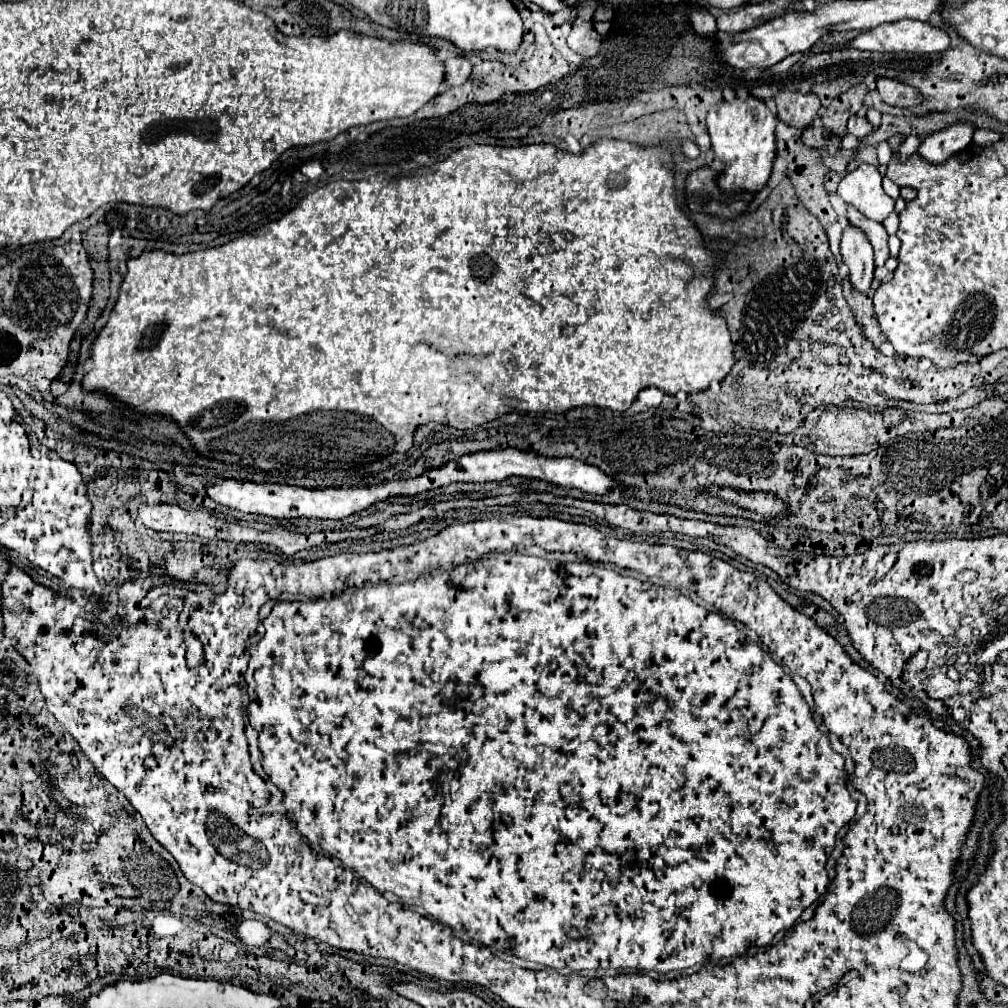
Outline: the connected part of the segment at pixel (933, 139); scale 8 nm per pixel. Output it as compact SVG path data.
M955 122L945 130L939 130L937 134L929 134L921 142L917 152L929 162L935 162L935 164L945 162L949 156L961 152L971 144L973 132L975 132L975 126L971 122Z

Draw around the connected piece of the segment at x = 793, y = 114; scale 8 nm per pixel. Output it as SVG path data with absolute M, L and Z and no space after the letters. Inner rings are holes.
M779 90L775 92L777 102L777 116L781 122L795 126L803 130L813 122L813 116L819 110L819 96L813 92L791 92L791 90Z

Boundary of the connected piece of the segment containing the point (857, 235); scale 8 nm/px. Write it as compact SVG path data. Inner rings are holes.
M851 222L843 228L841 236L841 260L849 268L849 278L855 290L867 292L871 288L875 264L873 264L873 246L869 238Z

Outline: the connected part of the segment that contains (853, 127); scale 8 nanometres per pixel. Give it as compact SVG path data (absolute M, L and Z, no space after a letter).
M853 116L853 118L849 118L849 122L847 122L847 132L849 134L853 134L853 136L857 136L857 138L865 138L867 134L871 134L873 132L873 124L865 118L865 116Z

